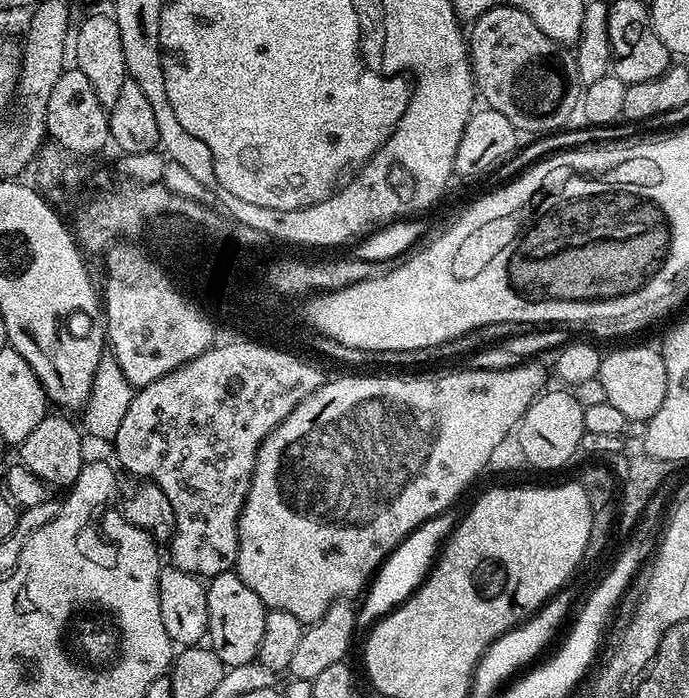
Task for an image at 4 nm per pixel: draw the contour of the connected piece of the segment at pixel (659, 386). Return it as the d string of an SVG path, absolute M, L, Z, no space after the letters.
M616 348L601 362L598 385L603 399L615 406L627 420L651 420L664 406L666 398L666 362L652 348Z

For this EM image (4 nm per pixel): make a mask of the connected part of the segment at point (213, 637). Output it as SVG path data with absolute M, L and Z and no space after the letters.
M234 570L211 577L206 587L207 643L221 658L225 669L253 663L260 655L262 630L266 627L269 609L264 607L262 598L258 598L258 594L254 594L254 590L250 590L250 586L246 586L246 582L242 582L242 578Z

